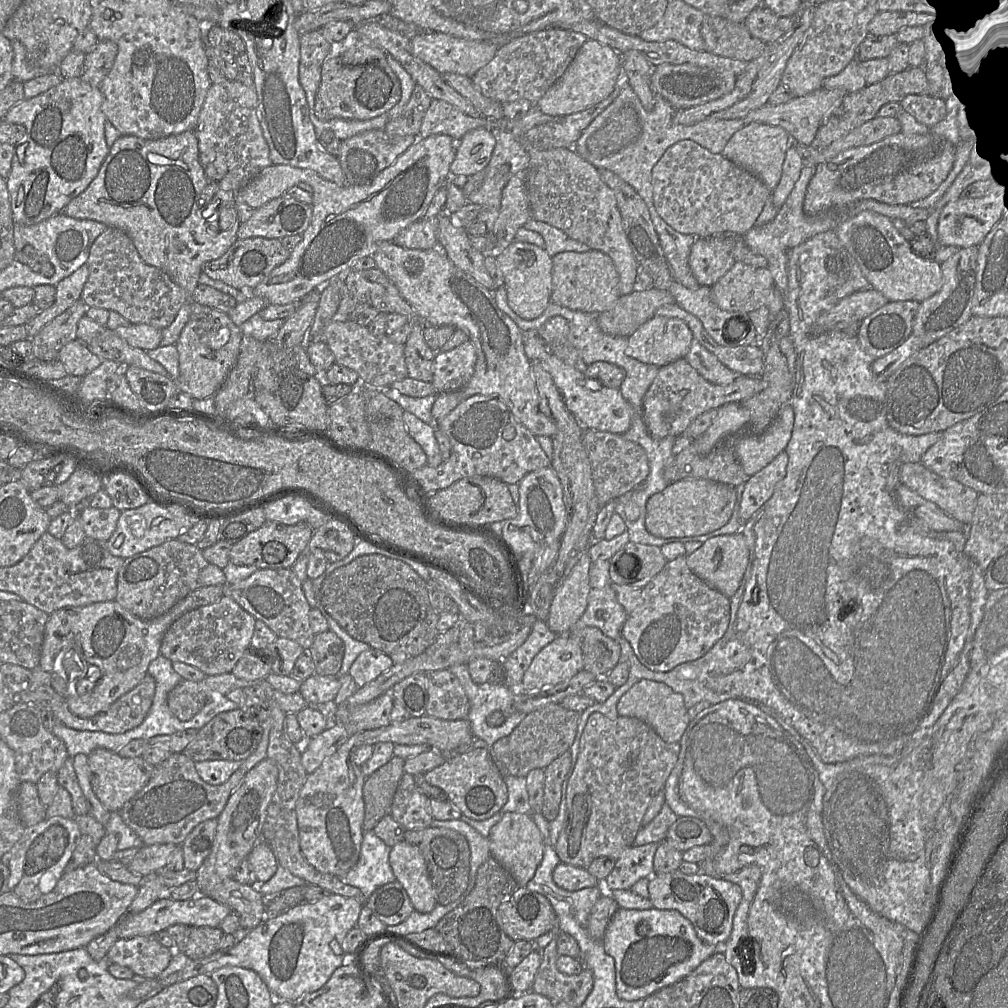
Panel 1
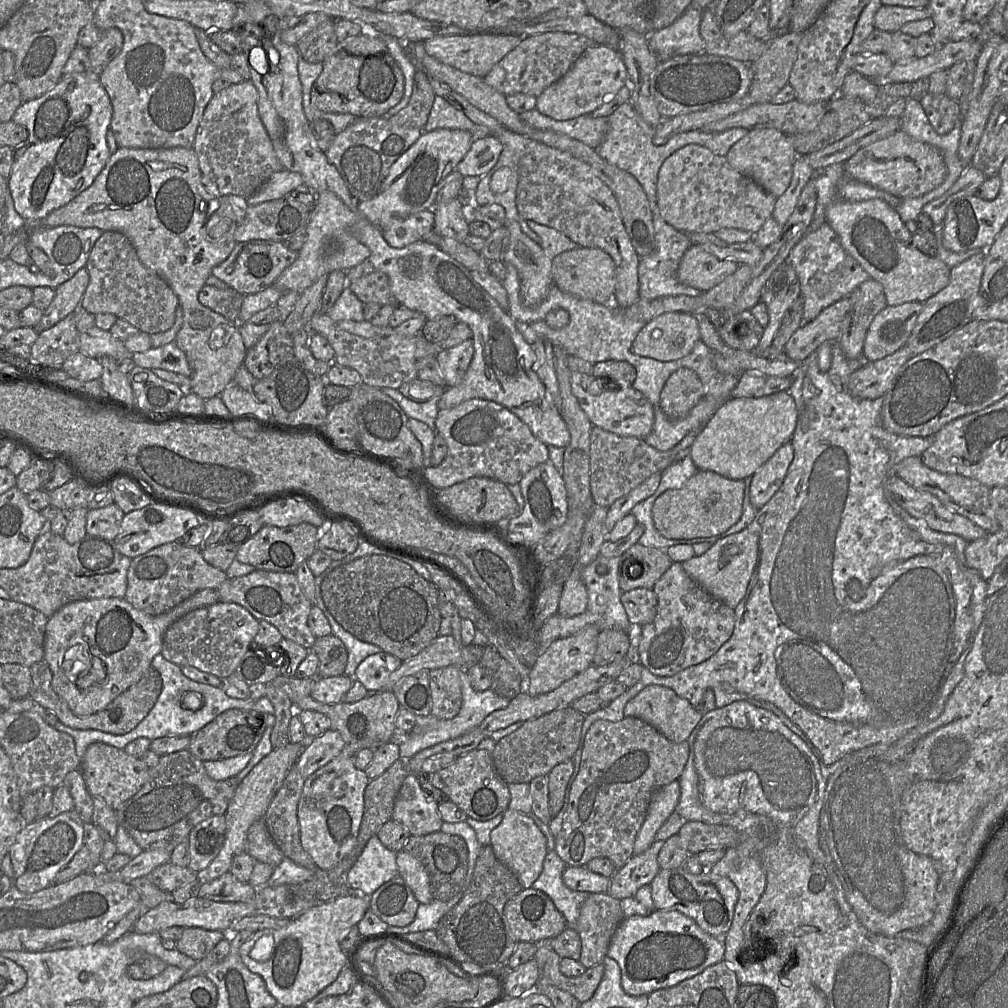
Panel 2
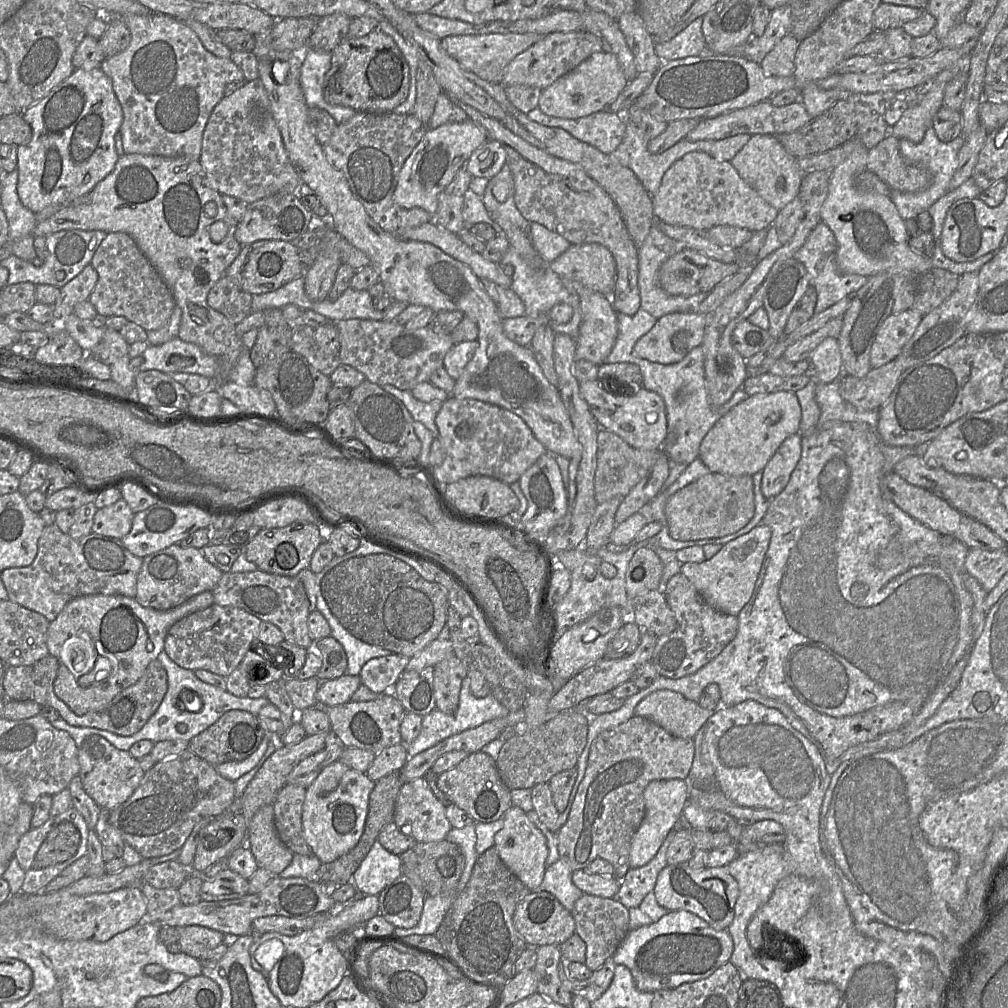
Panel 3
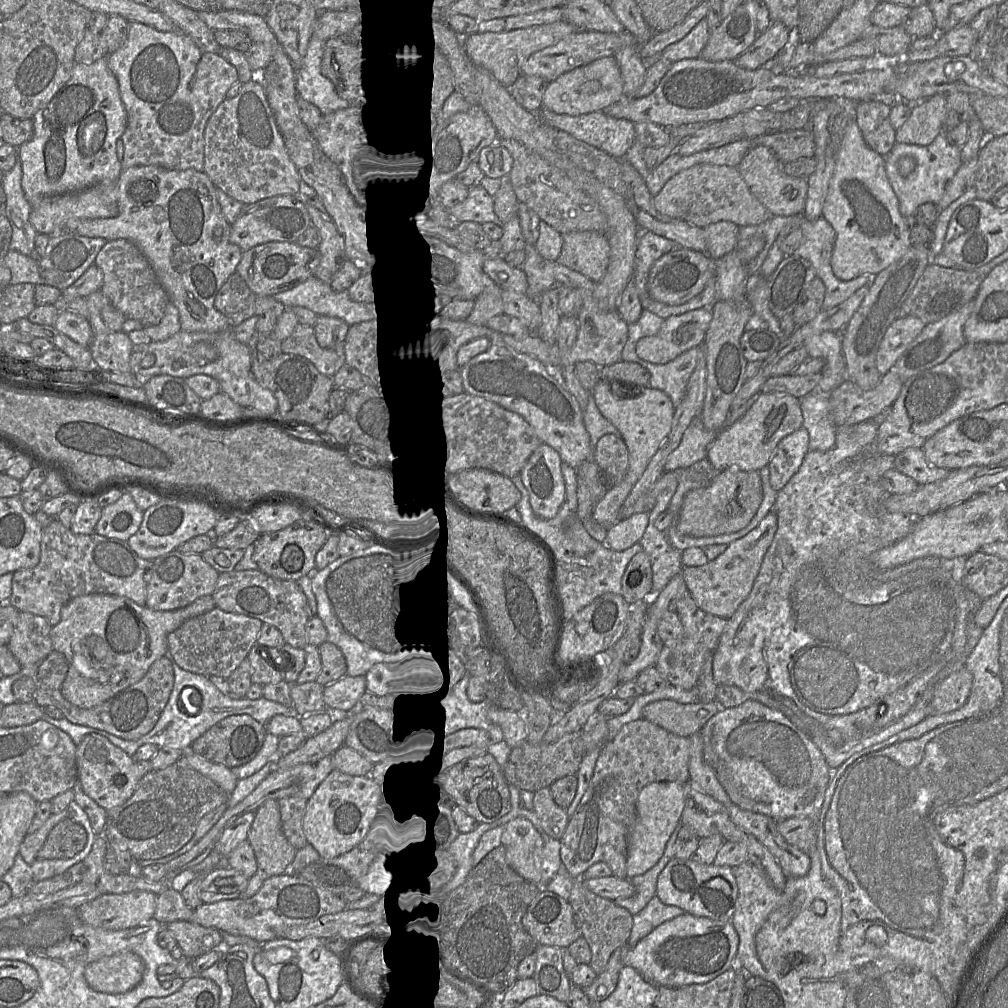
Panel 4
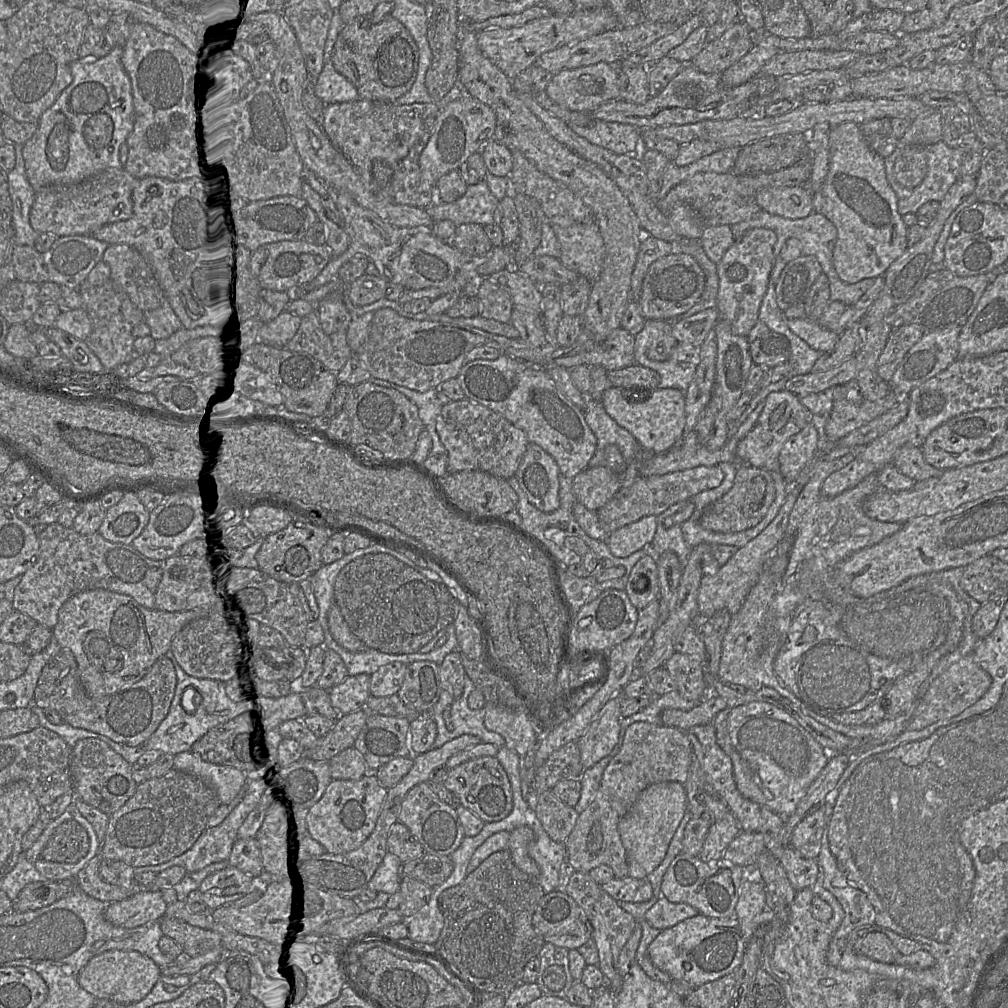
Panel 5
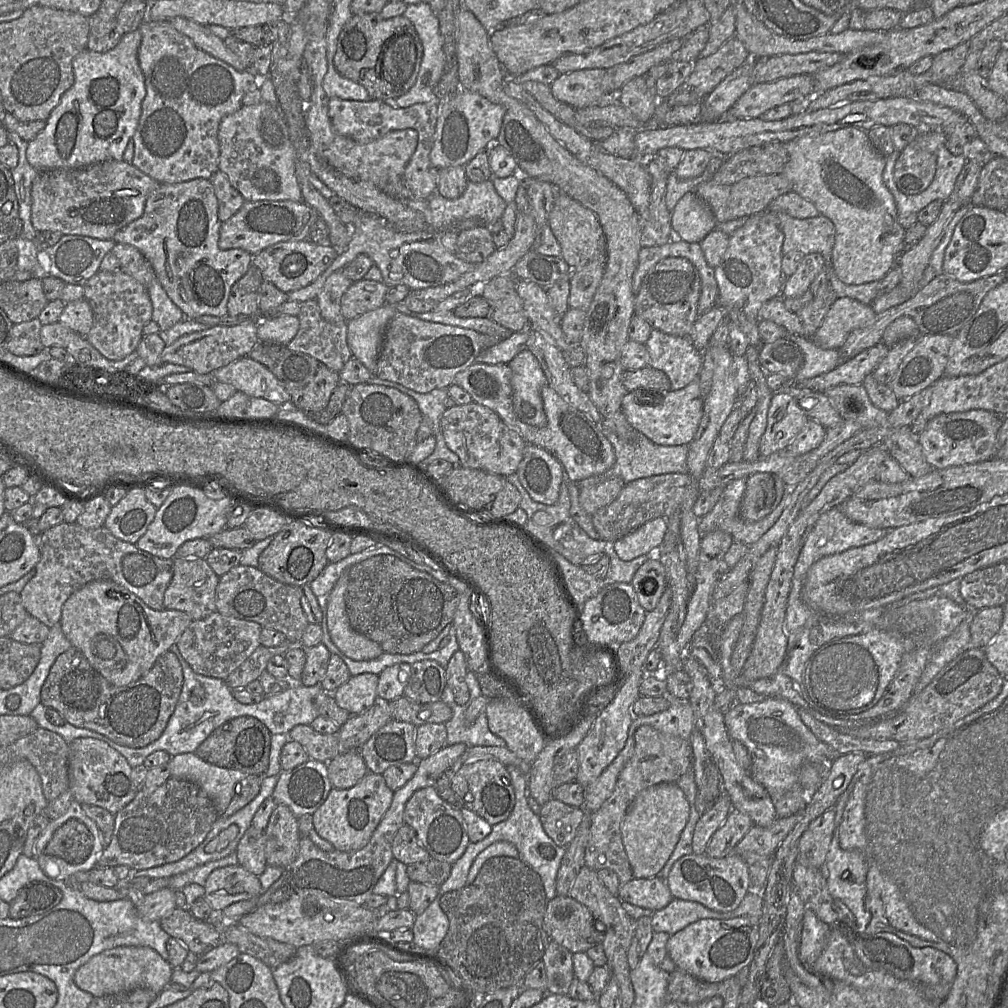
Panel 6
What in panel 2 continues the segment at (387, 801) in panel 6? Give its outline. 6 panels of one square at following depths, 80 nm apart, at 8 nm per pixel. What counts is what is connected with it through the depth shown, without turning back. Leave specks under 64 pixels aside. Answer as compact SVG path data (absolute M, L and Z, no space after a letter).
M346 744L338 756L304 781L297 808L301 845L321 870L329 870L337 865L353 849L357 841L364 813L364 791L370 781L365 772L353 764L353 757L359 750L361 744Z

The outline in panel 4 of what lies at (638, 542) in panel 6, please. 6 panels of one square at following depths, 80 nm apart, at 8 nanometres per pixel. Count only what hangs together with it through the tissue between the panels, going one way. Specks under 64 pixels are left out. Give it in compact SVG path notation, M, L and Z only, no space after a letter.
M637 513L613 525L607 532L605 545L617 552L640 542L649 523L649 513Z

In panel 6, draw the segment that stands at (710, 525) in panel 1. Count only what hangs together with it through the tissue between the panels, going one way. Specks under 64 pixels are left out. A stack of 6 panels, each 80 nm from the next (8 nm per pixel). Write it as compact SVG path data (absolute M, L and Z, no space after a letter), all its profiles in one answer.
M758 472L750 475L746 479L740 516L751 522L763 519L782 501L789 489L775 474Z

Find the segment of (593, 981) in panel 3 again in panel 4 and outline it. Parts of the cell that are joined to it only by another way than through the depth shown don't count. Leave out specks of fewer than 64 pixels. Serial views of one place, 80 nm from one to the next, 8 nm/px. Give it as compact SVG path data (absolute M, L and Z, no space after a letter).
M623 948L615 950L605 970L597 976L591 985L582 987L591 1002L600 1002L606 999L616 989L619 972L624 966L621 958L622 950Z

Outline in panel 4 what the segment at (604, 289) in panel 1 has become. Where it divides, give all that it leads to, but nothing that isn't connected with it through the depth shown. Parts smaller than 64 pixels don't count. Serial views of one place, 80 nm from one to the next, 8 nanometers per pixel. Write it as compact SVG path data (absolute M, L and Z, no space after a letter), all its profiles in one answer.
M578 231L562 234L562 248L556 262L568 267L593 283L598 283L606 273L610 247L605 233Z

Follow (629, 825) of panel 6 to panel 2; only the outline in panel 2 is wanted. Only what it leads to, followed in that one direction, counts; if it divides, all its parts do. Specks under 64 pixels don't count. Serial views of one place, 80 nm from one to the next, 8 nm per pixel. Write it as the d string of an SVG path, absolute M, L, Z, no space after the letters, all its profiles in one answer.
M672 781L652 794L645 820L635 840L633 855L643 853L652 845L659 828L676 810L680 794L679 781Z

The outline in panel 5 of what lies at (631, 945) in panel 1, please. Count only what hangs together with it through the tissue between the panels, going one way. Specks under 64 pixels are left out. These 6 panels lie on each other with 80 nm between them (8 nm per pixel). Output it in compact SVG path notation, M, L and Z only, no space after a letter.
M699 914L662 930L649 945L648 954L652 963L674 980L697 987L734 972L742 963L745 949L735 916L720 919Z

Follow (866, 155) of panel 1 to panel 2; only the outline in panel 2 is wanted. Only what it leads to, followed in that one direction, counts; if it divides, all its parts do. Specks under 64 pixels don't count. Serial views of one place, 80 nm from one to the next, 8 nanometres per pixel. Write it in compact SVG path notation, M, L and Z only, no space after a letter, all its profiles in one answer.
M902 130L860 149L843 164L843 168L844 178L868 184L899 199L930 192L944 181L947 174L943 155L938 149L913 139Z

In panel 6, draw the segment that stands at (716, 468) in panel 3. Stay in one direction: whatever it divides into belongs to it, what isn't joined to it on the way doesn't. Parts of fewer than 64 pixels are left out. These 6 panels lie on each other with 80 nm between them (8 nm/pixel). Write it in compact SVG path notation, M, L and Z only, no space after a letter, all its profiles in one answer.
M773 392L767 426L759 443L760 457L785 449L809 418L789 392Z

